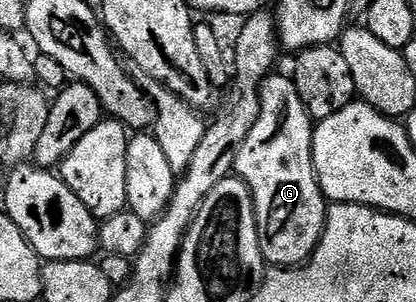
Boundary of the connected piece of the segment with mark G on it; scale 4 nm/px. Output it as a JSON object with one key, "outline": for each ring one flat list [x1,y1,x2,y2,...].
{"outline":[[271,74,261,81,258,90,258,117,244,146,240,146,234,172,249,186,254,195,254,213,263,261,274,268,296,268,310,259,320,242,326,225,328,201,322,195,318,176,314,172,315,121,306,113,306,107,293,79,289,75,278,75]]}

